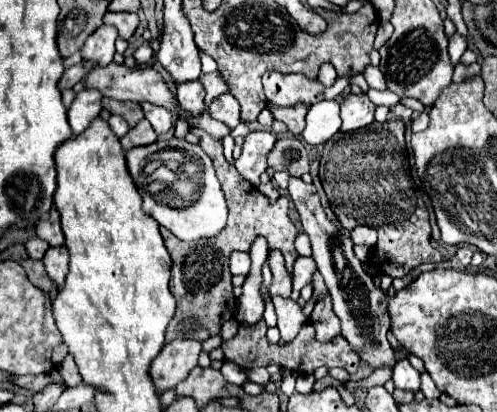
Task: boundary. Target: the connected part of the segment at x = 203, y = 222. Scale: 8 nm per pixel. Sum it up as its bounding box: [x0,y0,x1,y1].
[140,188,227,242]

